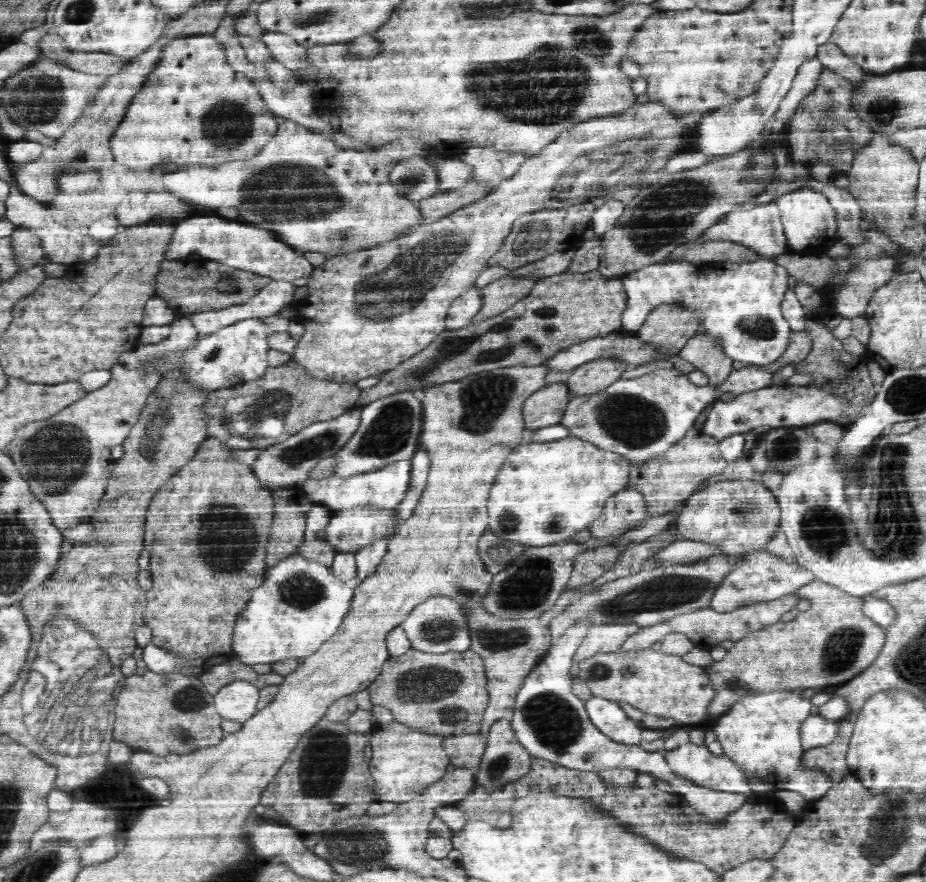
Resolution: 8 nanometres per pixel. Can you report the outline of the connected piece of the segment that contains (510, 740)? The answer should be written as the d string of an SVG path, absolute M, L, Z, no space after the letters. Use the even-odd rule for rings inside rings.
M502 719L495 722L486 736L486 741L478 769L475 772L474 784L475 786L482 786L484 792L489 795L504 788L508 782L514 783L518 778L528 774L530 768L533 767L534 757L522 745L518 744L518 739L514 737L507 720Z

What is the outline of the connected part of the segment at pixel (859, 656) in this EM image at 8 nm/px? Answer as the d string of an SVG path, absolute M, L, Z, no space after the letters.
M816 578L798 588L796 594L810 598L811 608L806 612L800 611L791 622L778 621L744 634L726 650L726 656L722 660L715 661L708 667L714 698L706 706L705 720L710 716L724 715L745 696L790 691L808 694L828 685L839 686L874 662L884 644L884 629L860 613L861 597L852 596L845 590Z

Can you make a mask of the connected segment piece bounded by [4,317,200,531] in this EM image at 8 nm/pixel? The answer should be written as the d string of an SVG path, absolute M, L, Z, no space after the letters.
M182 317L182 320L175 320L170 325L171 334L162 340L160 344L150 344L150 346L140 345L136 350L122 352L118 363L110 369L110 381L102 388L86 393L83 398L68 404L60 412L50 416L46 420L39 420L22 424L16 432L14 438L8 442L4 450L13 461L20 476L28 483L30 492L35 499L42 503L42 507L48 508L50 520L56 528L69 531L76 528L78 524L85 523L98 508L98 503L105 495L105 490L115 468L117 460L111 454L113 446L123 444L131 428L136 424L138 415L154 393L161 382L160 375L144 375L138 366L147 357L158 357L163 353L175 352L190 347L199 337L194 323L189 317Z

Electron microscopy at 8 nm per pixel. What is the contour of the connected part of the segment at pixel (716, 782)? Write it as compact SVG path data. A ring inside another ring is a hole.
M688 741L688 744L681 744L678 748L668 750L664 758L666 758L666 763L668 763L670 771L674 775L692 781L694 784L710 790L742 794L745 799L753 794L744 771L738 765L735 765L732 760L722 755L716 756L712 754L704 745L699 746Z

